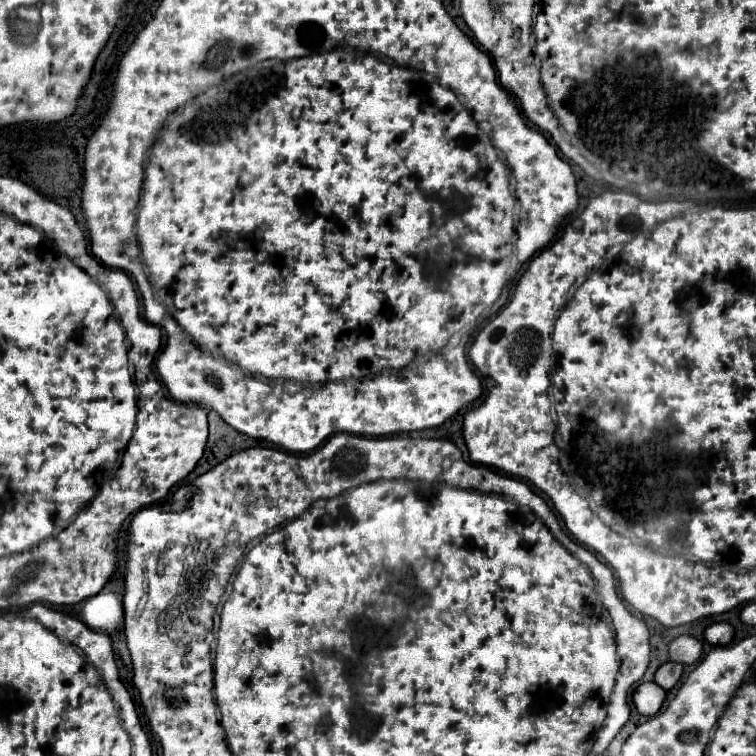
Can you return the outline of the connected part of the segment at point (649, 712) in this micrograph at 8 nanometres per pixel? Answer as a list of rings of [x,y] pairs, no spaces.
[[[656,682],[640,684],[634,692],[634,706],[642,716],[654,716],[664,702],[664,694]]]

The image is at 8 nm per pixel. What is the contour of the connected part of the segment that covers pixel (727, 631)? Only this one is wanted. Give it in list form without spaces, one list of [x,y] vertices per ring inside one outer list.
[[[716,622],[704,630],[704,638],[714,646],[728,646],[734,638],[734,628],[728,622]]]

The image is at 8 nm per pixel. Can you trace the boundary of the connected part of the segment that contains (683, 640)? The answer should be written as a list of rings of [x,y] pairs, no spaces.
[[[678,636],[668,646],[668,660],[680,664],[694,664],[702,654],[702,642],[692,636]]]

